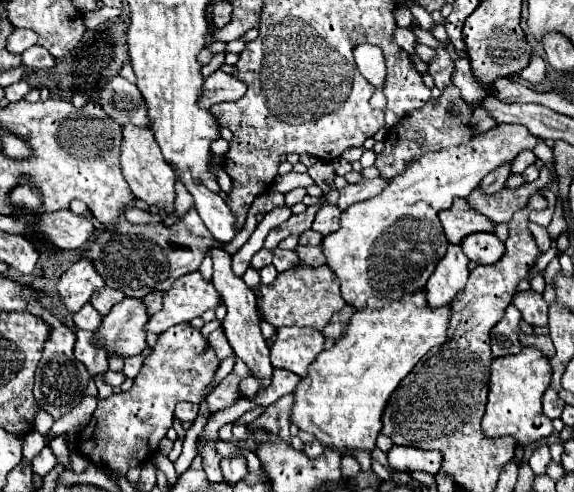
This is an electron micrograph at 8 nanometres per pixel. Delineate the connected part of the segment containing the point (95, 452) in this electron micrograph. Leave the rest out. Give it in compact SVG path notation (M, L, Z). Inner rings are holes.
M191 324L171 326L169 330L159 334L159 340L157 340L155 348L145 358L141 372L135 376L133 388L129 392L111 394L109 398L99 400L99 406L97 406L93 418L91 418L89 424L87 424L84 431L81 431L80 437L78 437L77 447L82 452L85 452L85 456L91 462L103 462L103 464L111 466L117 472L127 472L131 466L137 466L141 460L149 458L151 444L159 444L163 440L163 436L171 428L173 408L175 408L177 402L187 400L187 402L199 404L201 400L207 398L207 394L211 390L211 386L207 386L207 384L215 376L219 364L221 362L219 362L217 354L213 354L213 348L209 346L207 338L203 338L197 328L193 328ZM83 434L88 435L89 440L83 442Z

